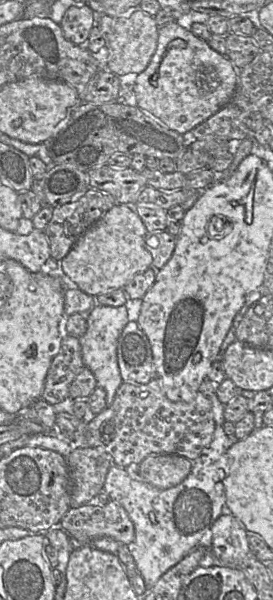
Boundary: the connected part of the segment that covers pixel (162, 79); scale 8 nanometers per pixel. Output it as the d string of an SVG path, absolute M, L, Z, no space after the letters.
M177 20L159 27L156 51L146 69L137 75L131 101L166 127L191 139L191 130L231 100L238 89L238 76L233 63L195 36L187 22Z

